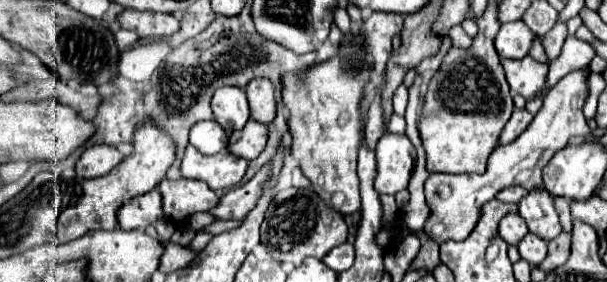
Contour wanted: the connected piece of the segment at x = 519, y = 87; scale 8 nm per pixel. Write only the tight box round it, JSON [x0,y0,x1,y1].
[501,56,549,100]

